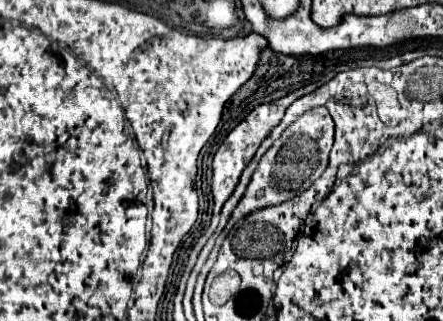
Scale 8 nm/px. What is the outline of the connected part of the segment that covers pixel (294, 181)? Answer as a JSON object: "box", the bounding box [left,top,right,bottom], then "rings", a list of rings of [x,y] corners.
{"box":[231,107,333,223],"rings":[[[315,107],[307,111],[303,117],[299,117],[295,123],[291,123],[291,127],[283,131],[283,135],[259,161],[259,167],[255,169],[243,199],[233,211],[231,223],[245,219],[249,213],[257,209],[285,203],[287,199],[303,193],[303,189],[311,187],[327,169],[331,145],[333,145],[333,119],[325,107]]]}

